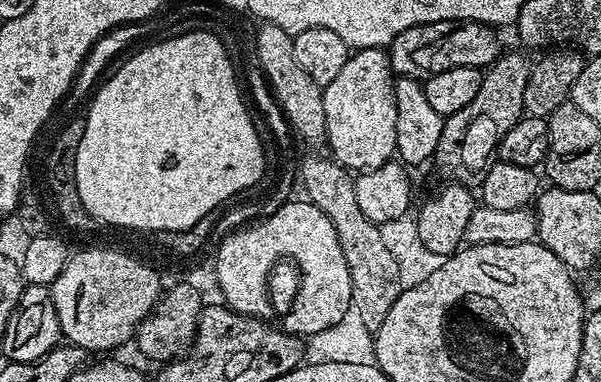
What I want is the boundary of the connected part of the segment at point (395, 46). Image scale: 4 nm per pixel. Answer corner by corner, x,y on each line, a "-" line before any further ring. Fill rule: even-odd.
440,21
439,23
427,23
419,27
407,27
407,31
399,31
389,46
387,52
389,62
397,77
416,77
428,79
439,75
439,71
451,71
451,67
471,67
484,70
493,64
501,56
502,46
497,46
498,30
491,25
484,25
478,21

